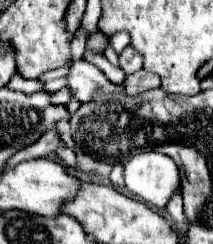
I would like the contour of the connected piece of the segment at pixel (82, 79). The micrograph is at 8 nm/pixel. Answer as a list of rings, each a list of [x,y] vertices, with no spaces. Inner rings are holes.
[[[74,60],[66,78],[66,86],[70,88],[72,98],[78,102],[90,102],[94,94],[100,92],[122,92],[122,86],[108,82],[108,78],[104,78],[104,74],[96,66],[84,60]]]

